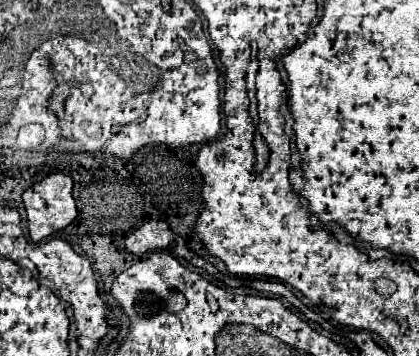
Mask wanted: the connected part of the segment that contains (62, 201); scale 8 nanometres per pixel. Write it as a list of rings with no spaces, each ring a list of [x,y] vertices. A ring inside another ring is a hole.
[[[62,173],[48,175],[46,179],[34,183],[30,189],[24,191],[22,197],[24,197],[26,213],[28,213],[28,233],[30,233],[30,239],[34,243],[42,241],[44,237],[48,237],[54,231],[64,229],[78,215],[76,203],[74,203],[74,197],[72,197],[72,177],[62,175]]]

